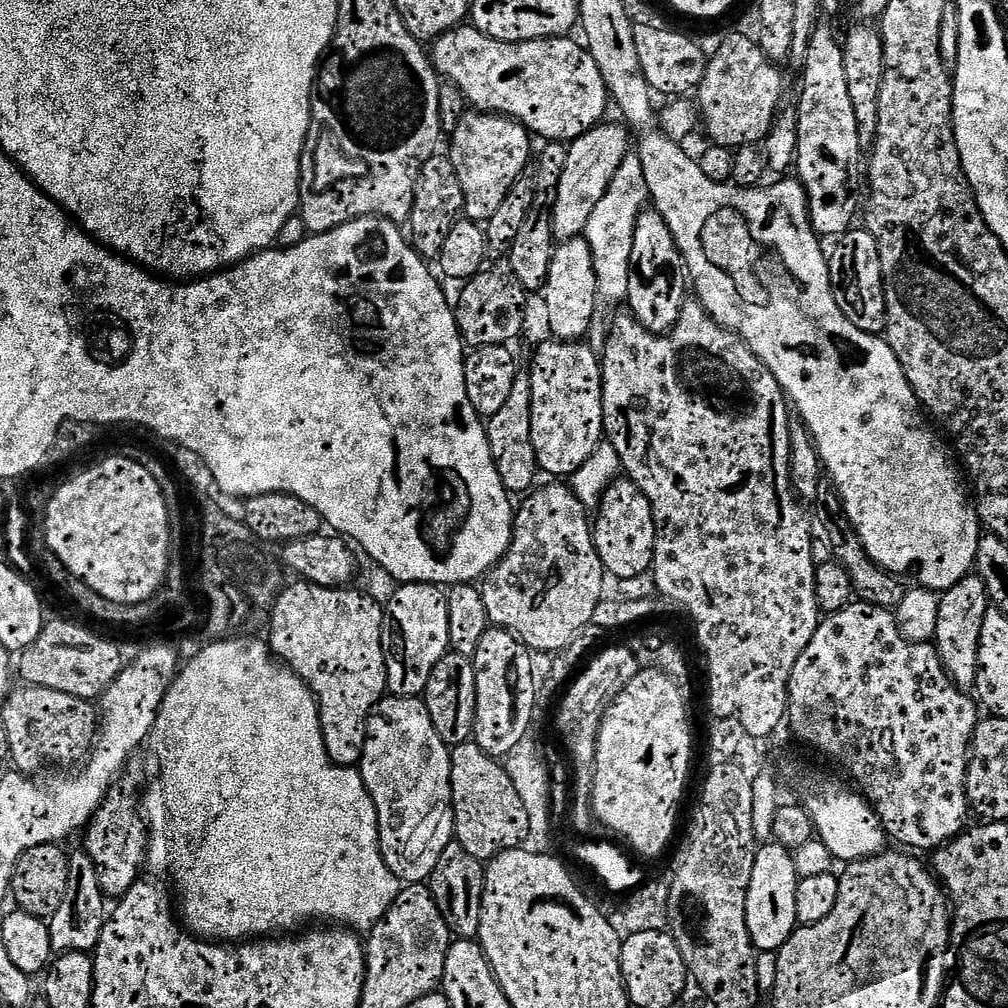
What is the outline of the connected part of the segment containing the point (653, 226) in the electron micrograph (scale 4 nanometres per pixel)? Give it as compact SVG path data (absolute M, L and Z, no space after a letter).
M654 208L641 211L636 219L630 248L630 270L627 282L626 302L633 319L645 329L659 334L668 333L680 319L684 305L686 267L684 259L669 229L668 223Z

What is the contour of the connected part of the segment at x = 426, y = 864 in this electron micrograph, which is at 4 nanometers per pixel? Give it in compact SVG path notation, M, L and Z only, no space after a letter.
M387 695L377 702L367 718L366 742L358 765L377 812L379 846L383 860L399 880L408 884L427 881L435 861L413 860L414 851L424 852L430 843L431 857L437 858L454 836L452 804L452 755L449 745L436 732L426 703L421 697L403 698Z

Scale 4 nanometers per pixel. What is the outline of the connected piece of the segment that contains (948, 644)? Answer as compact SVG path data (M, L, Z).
M970 574L945 591L939 601L939 616L934 637L935 647L947 673L956 676L957 685L962 688L975 687L980 634L985 612L990 607L986 586L978 575Z

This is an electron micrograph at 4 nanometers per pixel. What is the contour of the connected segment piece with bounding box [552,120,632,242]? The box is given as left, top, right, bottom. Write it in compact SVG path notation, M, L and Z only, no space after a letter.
M601 122L569 143L566 164L557 186L552 212L553 232L557 241L577 239L585 233L594 207L602 200L616 170L631 151L631 131L625 123L617 122Z

